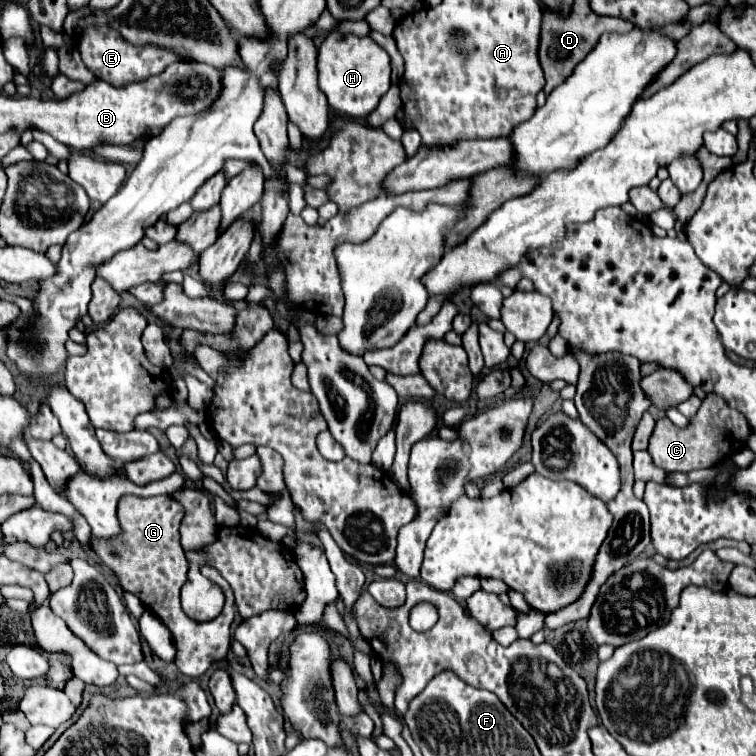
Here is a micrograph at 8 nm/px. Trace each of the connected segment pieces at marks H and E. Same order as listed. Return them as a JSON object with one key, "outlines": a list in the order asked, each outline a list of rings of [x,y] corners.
{"outlines":[[[[330,33],[320,49],[318,49],[318,87],[326,95],[326,101],[330,109],[348,115],[348,117],[366,117],[370,115],[376,107],[380,97],[388,91],[390,87],[390,57],[388,53],[374,43],[370,37],[356,37],[356,35],[340,35],[340,33]]],[[[90,27],[82,37],[78,37],[78,47],[82,53],[82,61],[86,67],[98,77],[108,81],[110,85],[126,85],[130,81],[142,81],[148,79],[150,75],[162,73],[170,63],[178,61],[180,57],[158,47],[136,47],[130,45],[118,31],[112,31],[110,27]]]]}

